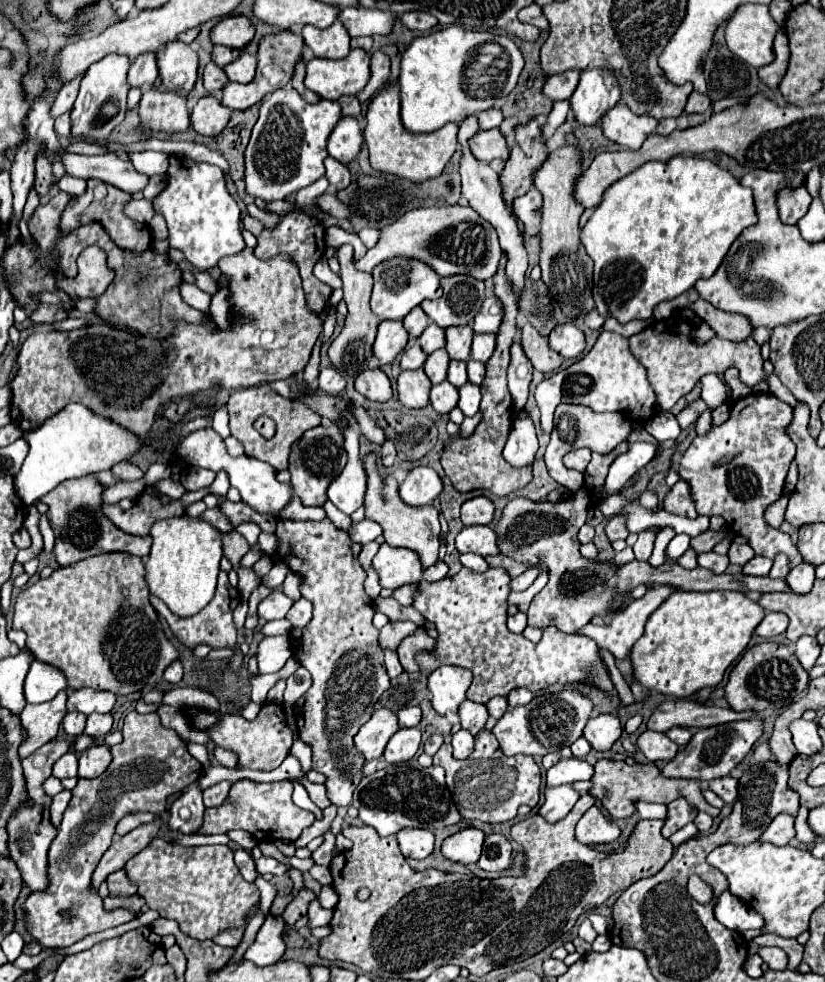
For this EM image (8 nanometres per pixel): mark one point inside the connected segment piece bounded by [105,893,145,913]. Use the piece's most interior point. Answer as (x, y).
(134, 902)

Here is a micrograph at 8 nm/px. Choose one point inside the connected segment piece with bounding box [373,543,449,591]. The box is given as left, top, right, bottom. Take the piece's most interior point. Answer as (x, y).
(396, 567)

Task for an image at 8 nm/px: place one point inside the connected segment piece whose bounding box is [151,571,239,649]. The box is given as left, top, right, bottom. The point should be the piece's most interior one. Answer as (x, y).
(214, 625)

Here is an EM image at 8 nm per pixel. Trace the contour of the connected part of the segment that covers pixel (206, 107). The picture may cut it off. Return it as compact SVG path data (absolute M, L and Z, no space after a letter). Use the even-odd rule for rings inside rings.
M213 95L201 97L191 111L191 127L199 135L219 135L229 123L231 109L223 107Z

